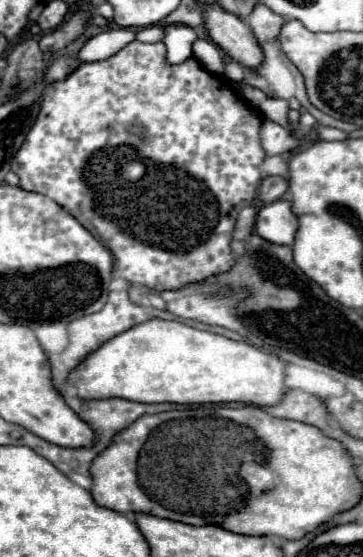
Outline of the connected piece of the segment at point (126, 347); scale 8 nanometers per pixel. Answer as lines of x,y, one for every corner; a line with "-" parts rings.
149,319
143,321
103,345
91,351
67,377
69,385
77,387
77,395
85,401
91,399
127,399
137,403
179,403
179,405
203,405
203,403
247,403
269,407
279,403
287,387
283,385
283,363
267,355
265,351
245,341
233,341
217,333
189,327
181,321

